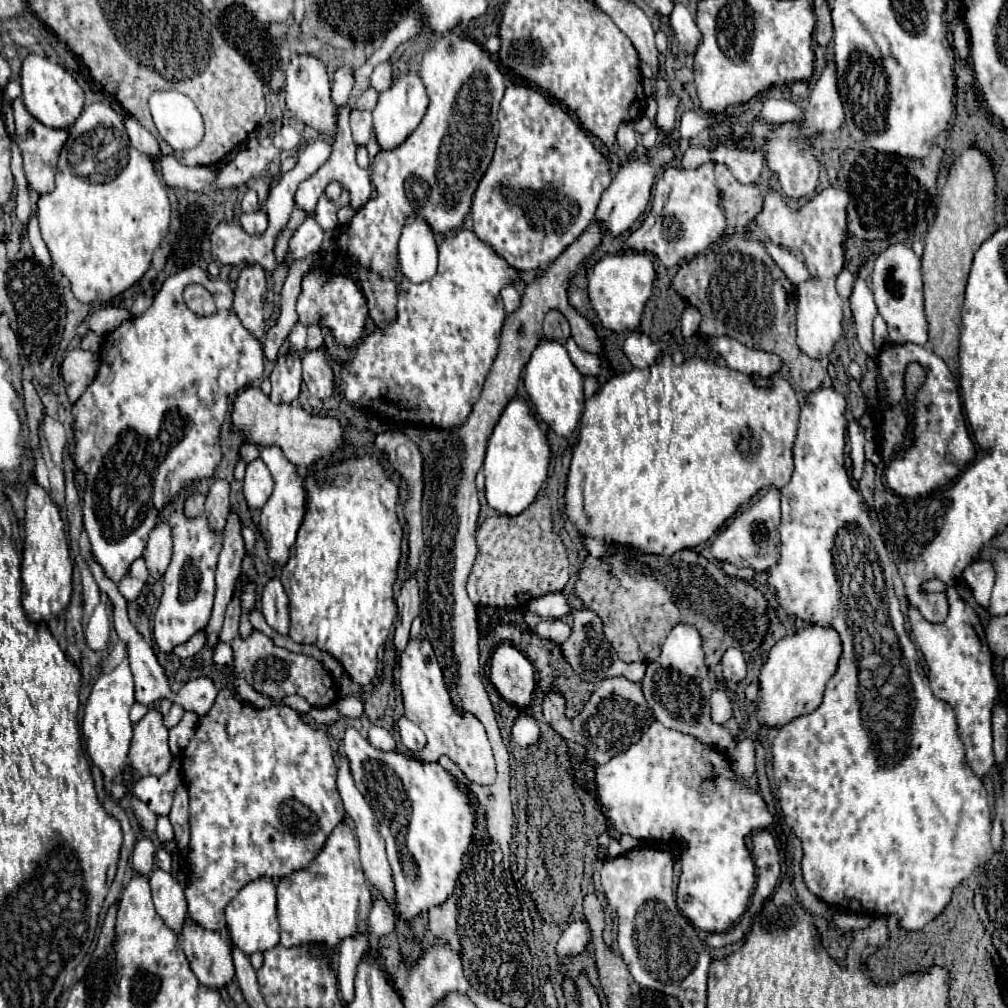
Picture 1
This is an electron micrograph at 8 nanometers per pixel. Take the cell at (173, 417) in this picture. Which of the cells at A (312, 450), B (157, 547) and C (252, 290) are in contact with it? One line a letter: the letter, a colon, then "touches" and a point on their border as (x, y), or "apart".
A: touches (242, 389)
B: touches (148, 538)
C: touches (241, 320)

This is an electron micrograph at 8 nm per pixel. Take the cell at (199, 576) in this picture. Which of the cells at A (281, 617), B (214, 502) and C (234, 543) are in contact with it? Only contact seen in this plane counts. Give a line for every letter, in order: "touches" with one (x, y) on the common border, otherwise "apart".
A: apart
B: touches (209, 525)
C: touches (214, 580)

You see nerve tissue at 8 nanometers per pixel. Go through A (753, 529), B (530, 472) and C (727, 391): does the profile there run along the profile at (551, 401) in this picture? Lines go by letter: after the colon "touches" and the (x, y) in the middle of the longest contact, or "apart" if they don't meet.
A: apart
B: touches (532, 408)
C: touches (581, 415)

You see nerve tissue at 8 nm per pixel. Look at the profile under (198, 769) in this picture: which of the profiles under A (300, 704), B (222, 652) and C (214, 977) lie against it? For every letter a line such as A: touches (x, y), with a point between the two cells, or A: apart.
A: touches (294, 709)
B: apart
C: touches (203, 926)

